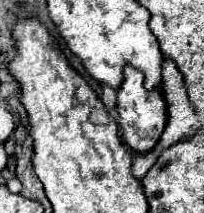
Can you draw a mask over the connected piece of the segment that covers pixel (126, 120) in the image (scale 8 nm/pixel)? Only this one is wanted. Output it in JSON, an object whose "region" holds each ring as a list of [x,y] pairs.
{"region":[[[124,65],[124,81],[118,87],[116,111],[118,111],[118,125],[122,129],[124,143],[132,151],[138,151],[138,153],[150,151],[158,143],[158,139],[166,127],[166,121],[168,121],[168,103],[166,103],[162,89],[156,87],[154,91],[148,91],[144,87],[142,71],[138,71],[130,65]]]}

